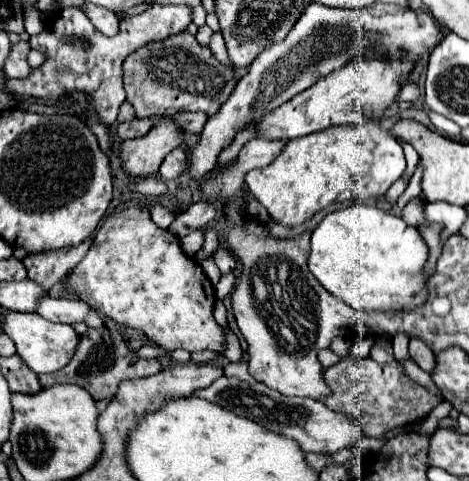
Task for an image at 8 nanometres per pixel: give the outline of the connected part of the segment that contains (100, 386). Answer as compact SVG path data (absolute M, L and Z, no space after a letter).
M100 327L100 329L88 329L84 335L80 335L80 343L68 365L60 371L40 375L40 385L46 387L46 383L76 383L82 389L86 389L94 399L106 399L116 395L120 381L150 377L160 371L162 371L162 361L158 357L154 359L138 357L136 351L128 349L128 343L120 331L116 331L114 327Z

